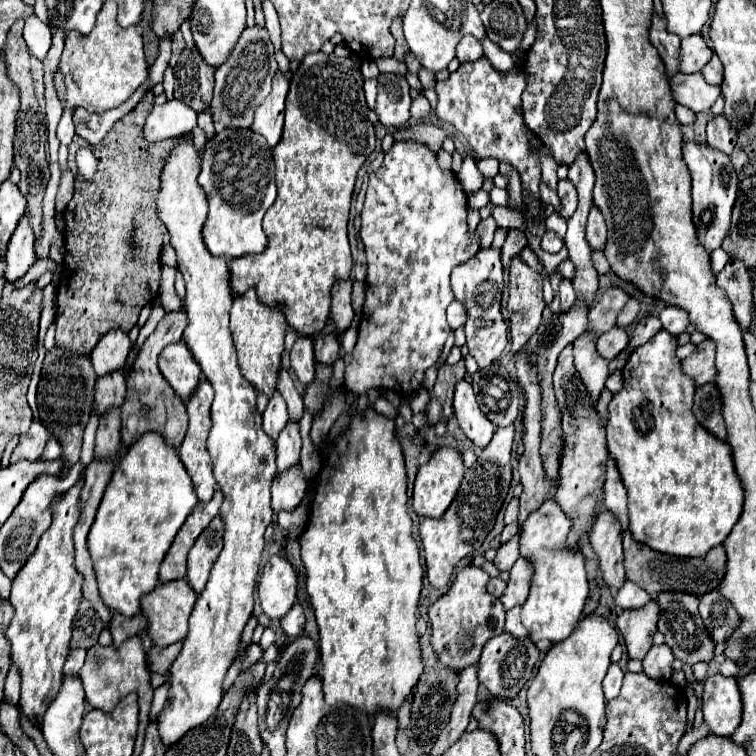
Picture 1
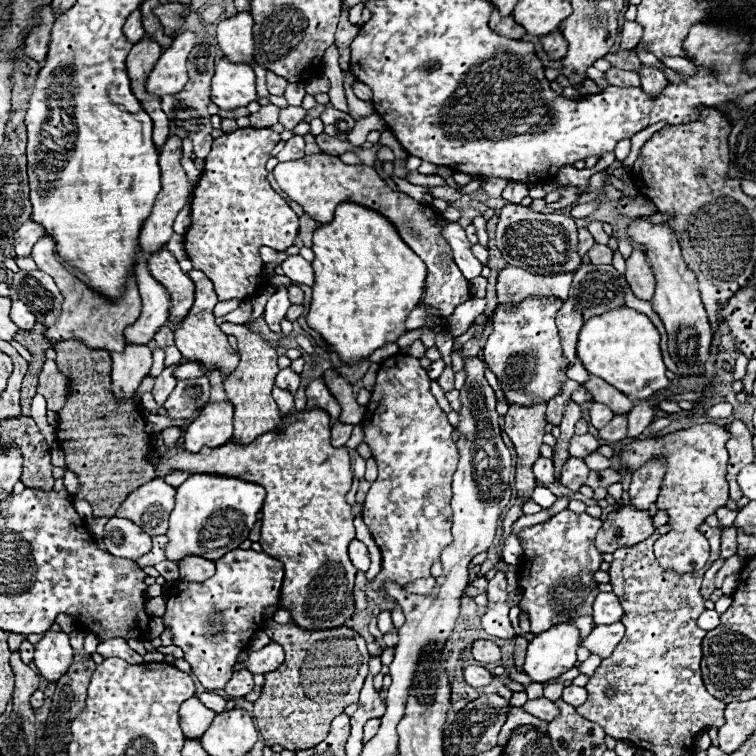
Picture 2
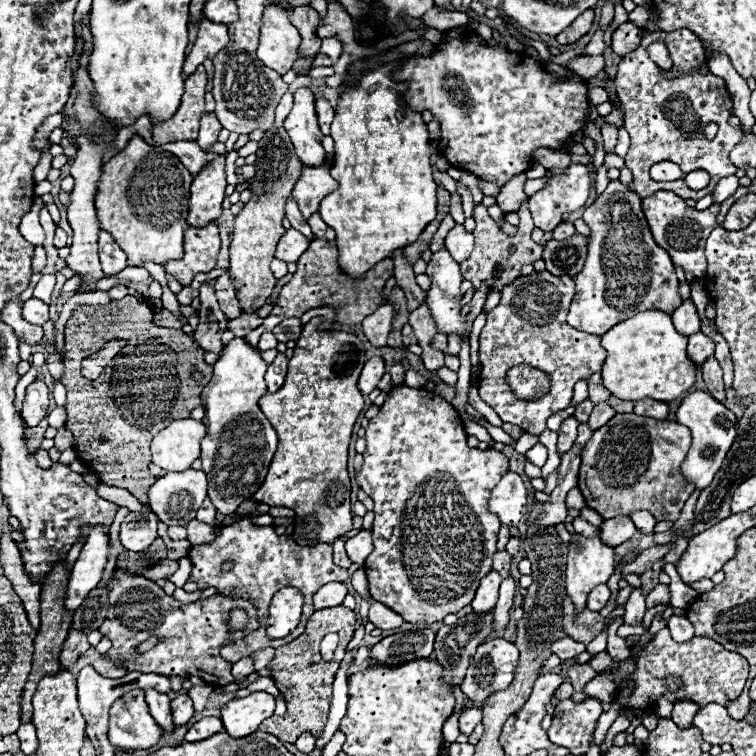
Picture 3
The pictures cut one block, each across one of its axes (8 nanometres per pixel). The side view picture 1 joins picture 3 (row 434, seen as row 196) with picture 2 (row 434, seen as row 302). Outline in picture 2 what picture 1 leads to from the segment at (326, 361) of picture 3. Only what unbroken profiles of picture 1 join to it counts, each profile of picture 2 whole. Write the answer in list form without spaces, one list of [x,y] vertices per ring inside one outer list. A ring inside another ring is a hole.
[[[320,410],[296,412],[284,416],[282,432],[262,434],[248,446],[238,446],[228,442],[220,448],[202,448],[198,454],[178,448],[180,428],[162,430],[164,444],[168,450],[156,464],[156,476],[172,474],[172,470],[184,470],[188,474],[224,474],[228,478],[244,478],[266,488],[266,500],[262,508],[262,528],[260,546],[268,556],[284,562],[284,579],[280,590],[280,606],[292,614],[292,622],[304,630],[332,630],[346,626],[346,620],[354,616],[354,574],[358,572],[348,558],[348,542],[354,540],[354,514],[352,506],[346,502],[346,494],[352,484],[352,468],[346,448],[334,448],[330,444],[330,416]]]

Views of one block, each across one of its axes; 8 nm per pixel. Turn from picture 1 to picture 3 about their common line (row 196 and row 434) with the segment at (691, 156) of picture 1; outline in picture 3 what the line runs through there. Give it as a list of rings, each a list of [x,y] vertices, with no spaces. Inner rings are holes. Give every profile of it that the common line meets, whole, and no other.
[[[696,390],[696,392],[686,394],[686,398],[682,400],[682,404],[676,410],[676,420],[678,420],[678,424],[684,424],[692,430],[692,446],[690,446],[686,460],[682,462],[682,474],[690,482],[694,482],[696,488],[704,490],[712,482],[714,474],[720,470],[722,460],[726,458],[726,454],[734,442],[736,416],[722,402],[716,402],[708,392]]]

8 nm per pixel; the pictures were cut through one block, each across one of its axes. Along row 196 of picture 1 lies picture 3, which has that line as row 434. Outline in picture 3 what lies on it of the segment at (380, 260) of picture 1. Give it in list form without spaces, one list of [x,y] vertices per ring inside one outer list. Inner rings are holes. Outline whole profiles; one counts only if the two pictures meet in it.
[[[406,384],[392,386],[392,390],[388,392],[386,402],[382,404],[378,416],[374,416],[366,426],[364,464],[356,472],[356,482],[374,500],[374,514],[376,514],[374,528],[372,528],[374,552],[364,562],[372,598],[386,604],[390,610],[400,614],[406,622],[416,624],[416,626],[442,622],[448,614],[456,614],[458,610],[468,606],[472,602],[478,586],[480,586],[480,580],[488,574],[488,570],[492,570],[492,556],[496,552],[496,534],[500,530],[500,520],[496,518],[496,514],[488,512],[488,498],[490,498],[490,492],[496,486],[496,482],[500,482],[500,478],[506,472],[508,472],[508,458],[502,452],[498,452],[494,448],[482,452],[482,450],[470,448],[466,444],[466,432],[464,432],[464,426],[462,426],[462,418],[450,402],[446,402],[442,396],[438,396],[436,392],[426,390],[426,388],[408,388]]]

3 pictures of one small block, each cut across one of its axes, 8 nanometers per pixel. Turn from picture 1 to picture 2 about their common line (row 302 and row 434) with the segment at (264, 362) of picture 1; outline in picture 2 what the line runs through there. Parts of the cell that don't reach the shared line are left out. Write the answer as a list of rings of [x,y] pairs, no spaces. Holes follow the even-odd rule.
[[[224,322],[220,324],[224,334],[232,334],[238,338],[238,354],[240,354],[240,364],[238,368],[224,380],[224,390],[228,394],[228,400],[234,404],[234,436],[232,442],[236,444],[248,444],[254,442],[260,434],[266,434],[268,430],[280,430],[282,424],[282,414],[272,398],[272,388],[274,388],[274,378],[278,370],[278,354],[270,346],[270,342],[262,340],[260,334],[250,332],[246,324],[230,324]]]

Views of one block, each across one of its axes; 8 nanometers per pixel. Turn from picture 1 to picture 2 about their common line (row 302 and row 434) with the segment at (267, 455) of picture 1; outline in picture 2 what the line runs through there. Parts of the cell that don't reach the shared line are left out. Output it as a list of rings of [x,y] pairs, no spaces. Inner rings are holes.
[[[214,402],[206,404],[200,416],[184,432],[184,450],[198,452],[200,448],[216,448],[232,438],[232,404]]]

